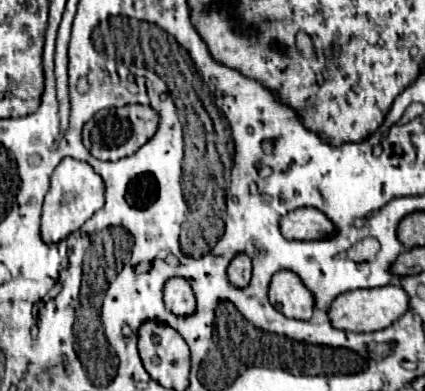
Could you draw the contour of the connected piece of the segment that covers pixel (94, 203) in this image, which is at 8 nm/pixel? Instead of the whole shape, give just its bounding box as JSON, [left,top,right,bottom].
[40,158,104,244]

